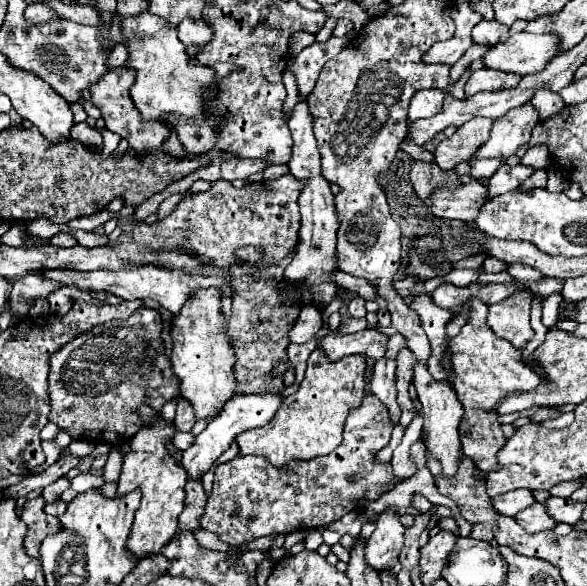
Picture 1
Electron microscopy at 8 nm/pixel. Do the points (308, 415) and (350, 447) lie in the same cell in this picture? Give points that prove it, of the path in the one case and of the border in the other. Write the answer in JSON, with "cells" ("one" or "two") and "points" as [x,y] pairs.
{"cells":"two","points":[[317,457],[329,455],[331,452],[334,452],[334,449],[338,448],[343,439],[346,419],[351,413]]}

